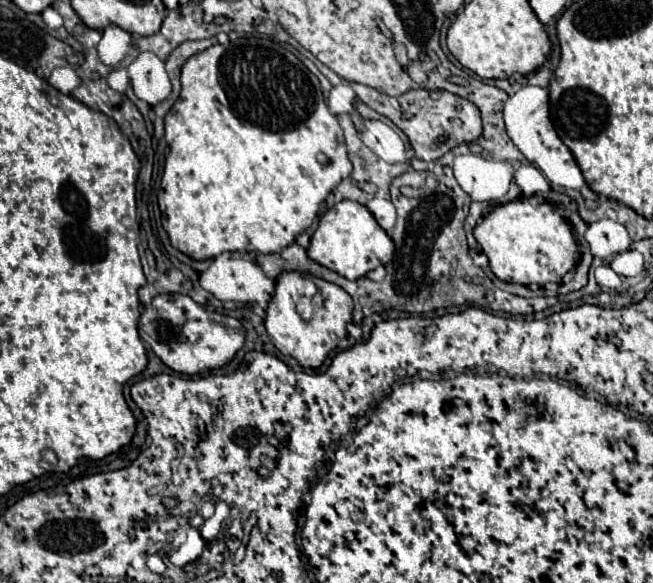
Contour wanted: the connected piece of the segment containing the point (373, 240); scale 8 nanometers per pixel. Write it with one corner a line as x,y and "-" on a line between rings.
352,200
338,202
320,218
320,224
312,236
312,244
308,248
308,256
314,262
330,270
336,270
348,280
362,278
370,270
388,264
392,260
392,254
394,242
390,240
390,236
380,228
380,224
374,220
366,206

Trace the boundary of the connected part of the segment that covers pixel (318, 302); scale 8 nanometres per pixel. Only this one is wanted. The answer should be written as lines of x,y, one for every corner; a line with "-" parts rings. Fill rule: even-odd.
284,272
276,280
276,292
266,310
266,332
270,342
284,354
298,360
304,368
318,368
324,364
328,354
338,346
338,342
346,336
346,324
352,318
352,298
336,284
326,282
312,274

